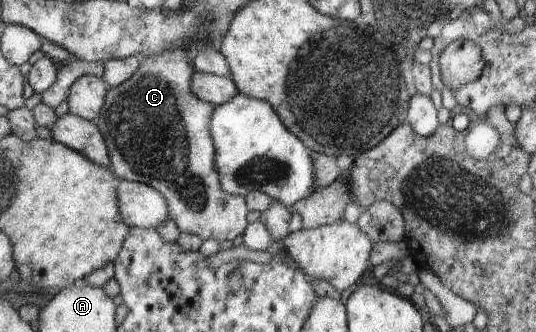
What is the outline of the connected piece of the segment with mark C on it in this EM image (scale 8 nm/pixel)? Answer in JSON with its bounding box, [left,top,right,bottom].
[95,50,249,242]

